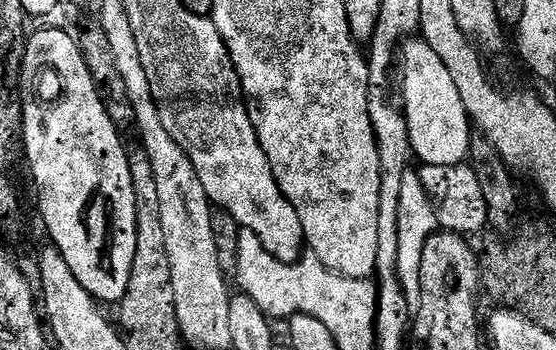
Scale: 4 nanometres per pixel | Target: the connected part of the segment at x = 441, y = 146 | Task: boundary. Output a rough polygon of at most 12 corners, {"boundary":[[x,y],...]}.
{"boundary":[[399,53],[400,104],[421,165],[460,165],[471,122],[439,55]]}

